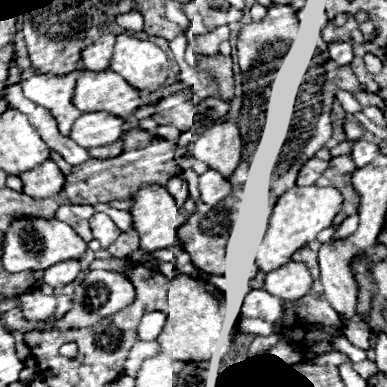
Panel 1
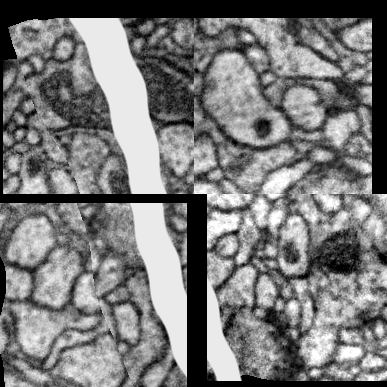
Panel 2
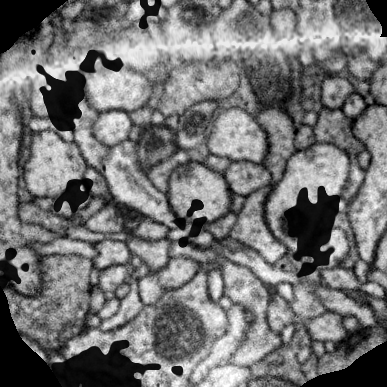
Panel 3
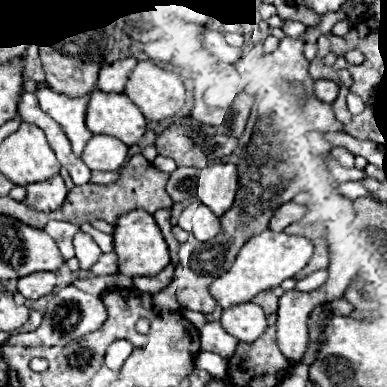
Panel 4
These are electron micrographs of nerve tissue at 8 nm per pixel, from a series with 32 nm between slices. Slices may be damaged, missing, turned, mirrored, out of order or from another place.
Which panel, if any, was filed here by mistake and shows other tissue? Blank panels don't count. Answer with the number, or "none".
none

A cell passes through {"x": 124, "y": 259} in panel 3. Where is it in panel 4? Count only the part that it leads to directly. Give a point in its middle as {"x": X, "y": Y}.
{"x": 13, "y": 250}

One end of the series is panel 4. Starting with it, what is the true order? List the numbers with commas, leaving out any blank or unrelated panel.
4, 1, 2, 3

